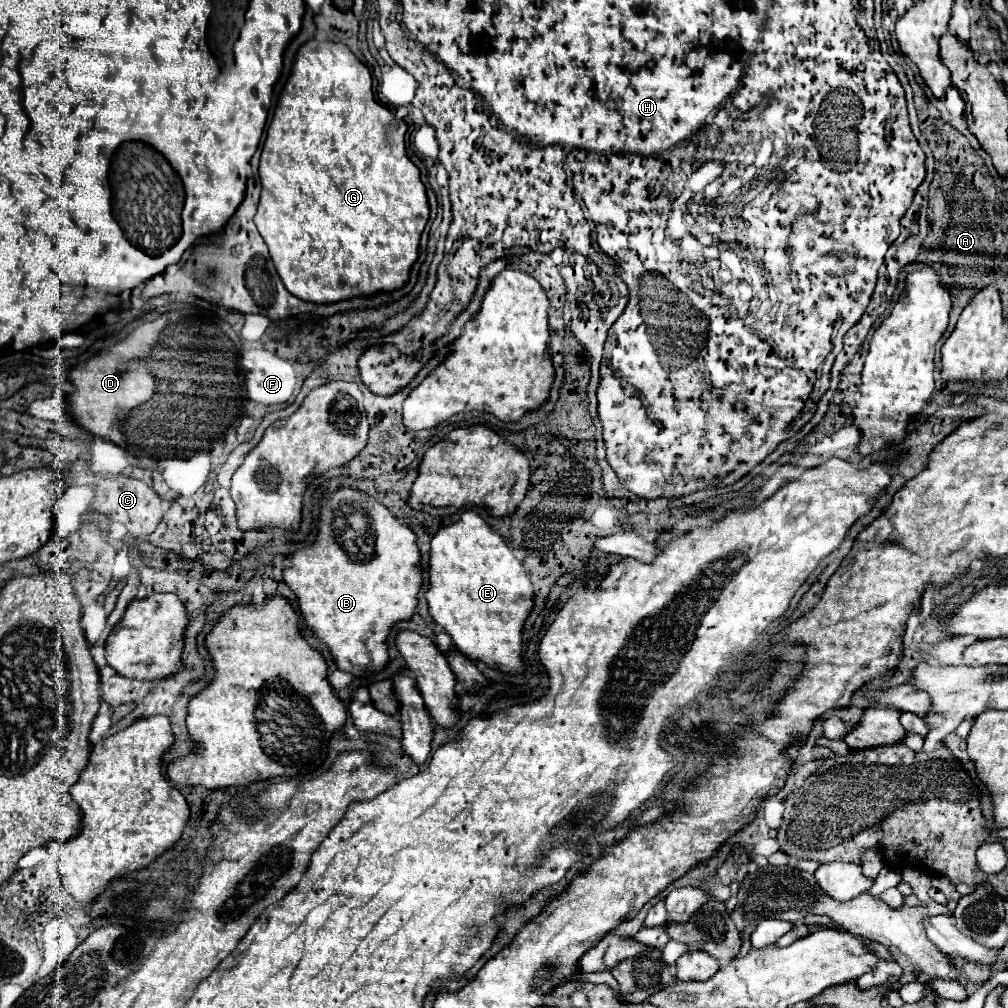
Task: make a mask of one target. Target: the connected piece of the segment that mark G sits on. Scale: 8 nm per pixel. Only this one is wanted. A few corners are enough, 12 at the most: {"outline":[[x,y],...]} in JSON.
{"outline":[[300,47],[254,223],[284,287],[410,279],[430,219],[406,121]]}

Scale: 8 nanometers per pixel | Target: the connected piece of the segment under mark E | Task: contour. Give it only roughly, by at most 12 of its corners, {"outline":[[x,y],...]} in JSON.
{"outline":[[474,511],[432,539],[428,611],[522,673],[524,565]]}

